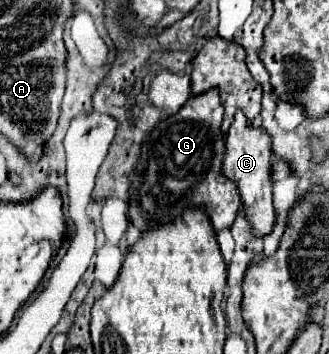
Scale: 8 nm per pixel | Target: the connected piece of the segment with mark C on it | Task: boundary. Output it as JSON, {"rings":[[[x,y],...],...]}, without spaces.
{"rings":[[[236,114],[234,122],[230,126],[230,132],[226,136],[226,154],[224,154],[220,172],[224,174],[224,178],[228,178],[236,184],[236,190],[240,194],[240,204],[242,204],[240,208],[250,222],[250,230],[258,236],[266,236],[276,222],[276,212],[274,212],[274,204],[272,204],[270,160],[272,160],[270,136],[266,132],[262,132],[260,128],[248,126],[244,114]]]}

